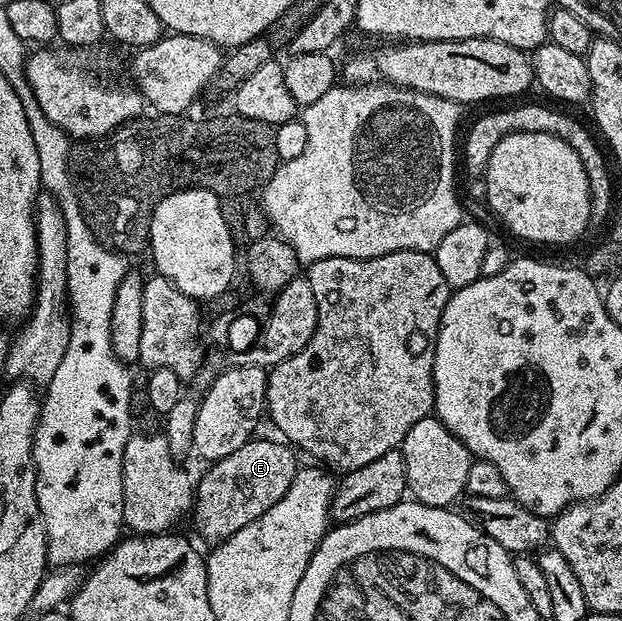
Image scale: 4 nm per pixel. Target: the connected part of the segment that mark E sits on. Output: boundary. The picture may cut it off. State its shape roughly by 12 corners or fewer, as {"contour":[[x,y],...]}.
{"contour":[[256,436],[195,483],[196,530],[225,542],[286,496],[297,451]]}

